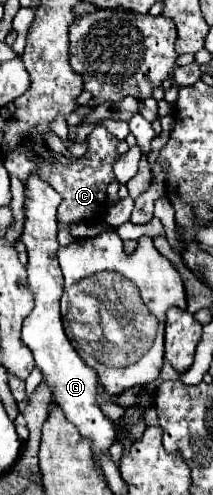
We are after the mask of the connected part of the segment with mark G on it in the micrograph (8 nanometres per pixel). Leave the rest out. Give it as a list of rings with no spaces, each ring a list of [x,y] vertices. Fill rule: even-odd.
[[[32,173],[26,179],[26,201],[24,201],[24,211],[26,211],[26,223],[24,223],[24,233],[22,241],[28,251],[28,283],[34,293],[36,305],[32,313],[24,319],[22,327],[22,341],[28,345],[28,349],[34,355],[36,367],[42,369],[44,379],[50,385],[52,397],[56,399],[58,407],[64,411],[66,419],[78,427],[82,437],[88,437],[92,441],[92,451],[98,457],[104,453],[112,441],[114,441],[114,425],[108,421],[108,417],[102,413],[102,409],[96,403],[96,387],[98,387],[98,375],[94,369],[90,369],[74,351],[70,345],[62,319],[60,319],[60,297],[62,297],[62,271],[58,265],[58,219],[56,219],[56,209],[62,201],[62,195],[56,193],[46,181],[38,177],[38,173]]]

